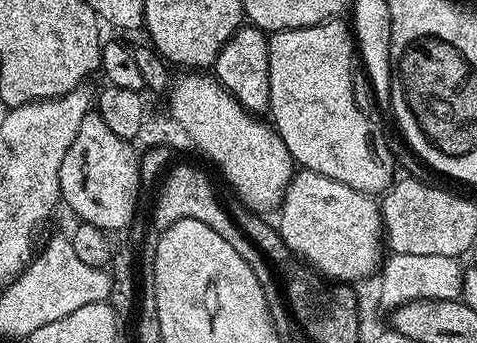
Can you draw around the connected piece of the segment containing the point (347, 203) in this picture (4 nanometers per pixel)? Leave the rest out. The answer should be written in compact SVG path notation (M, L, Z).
M306 169L296 170L283 195L283 202L277 208L278 215L277 226L281 237L285 237L285 245L289 245L289 249L293 249L293 253L308 267L332 281L358 284L358 279L367 279L374 271L376 274L384 262L385 236L380 204L364 191L349 189L349 185L333 181L333 177Z

